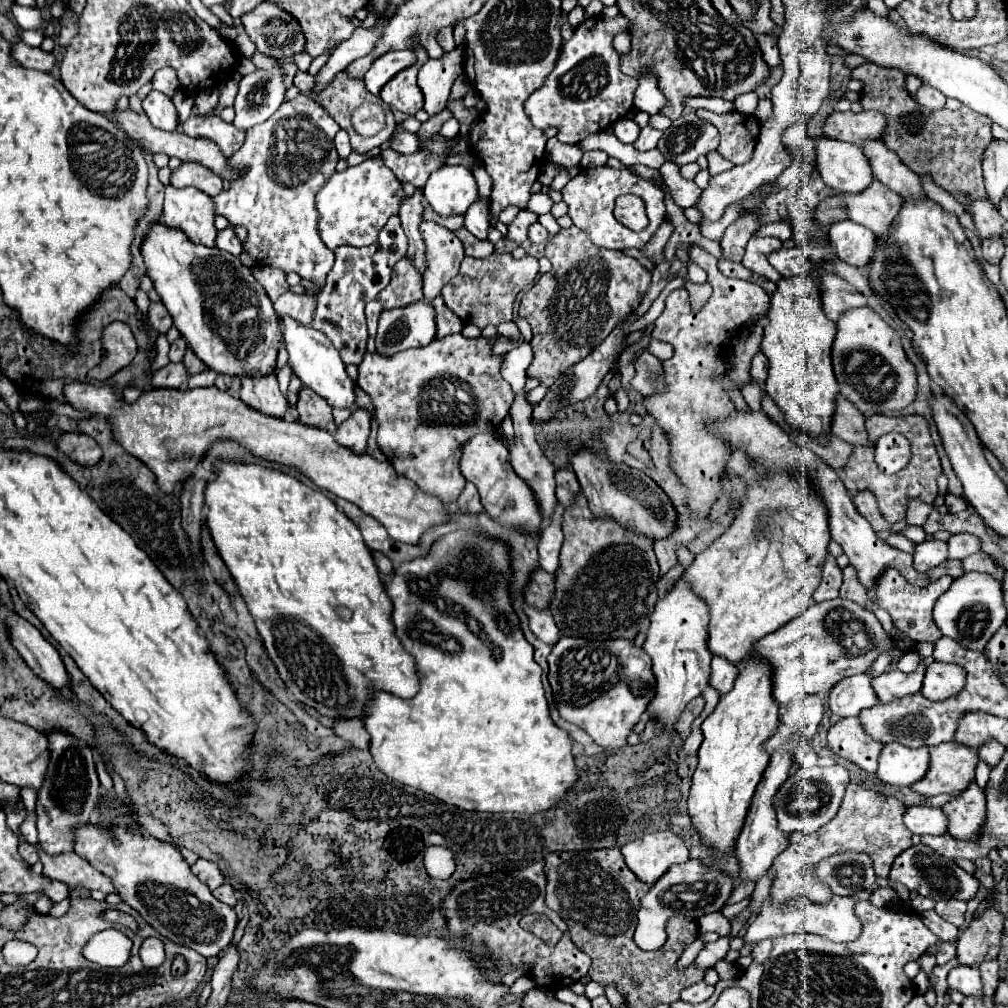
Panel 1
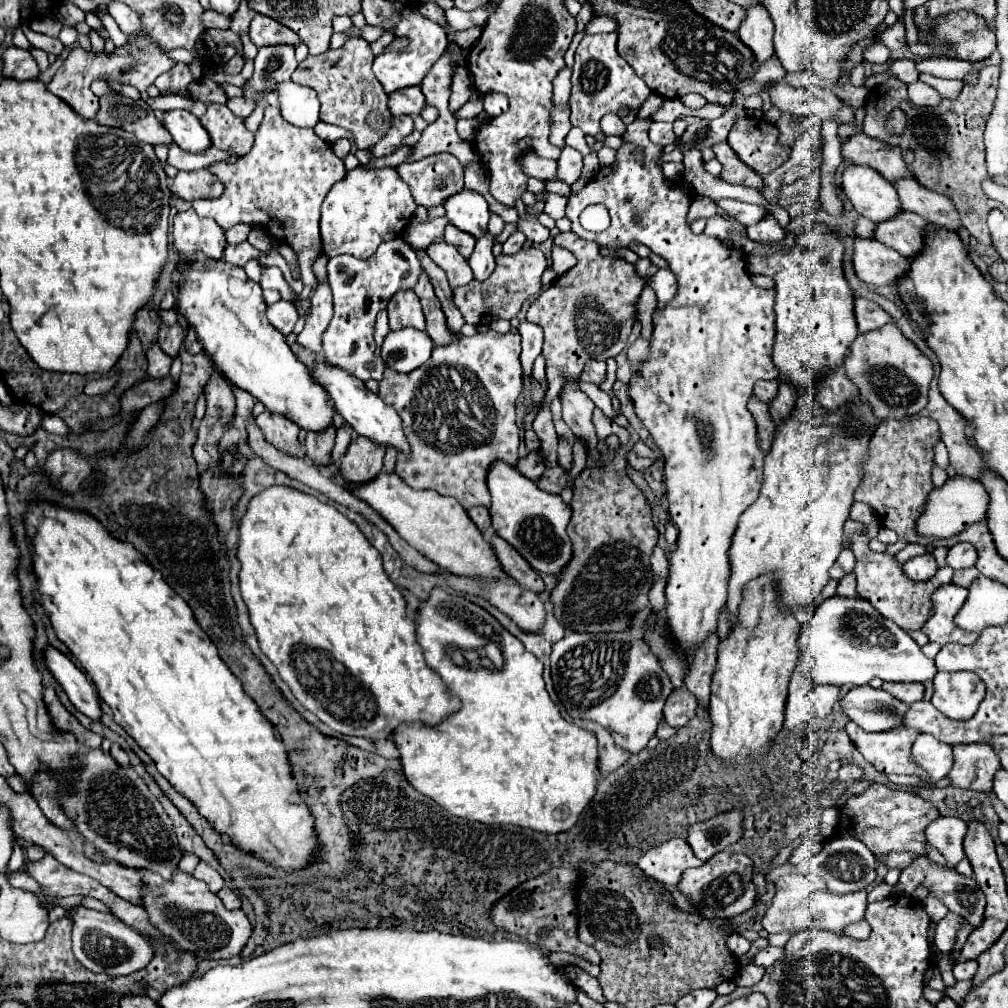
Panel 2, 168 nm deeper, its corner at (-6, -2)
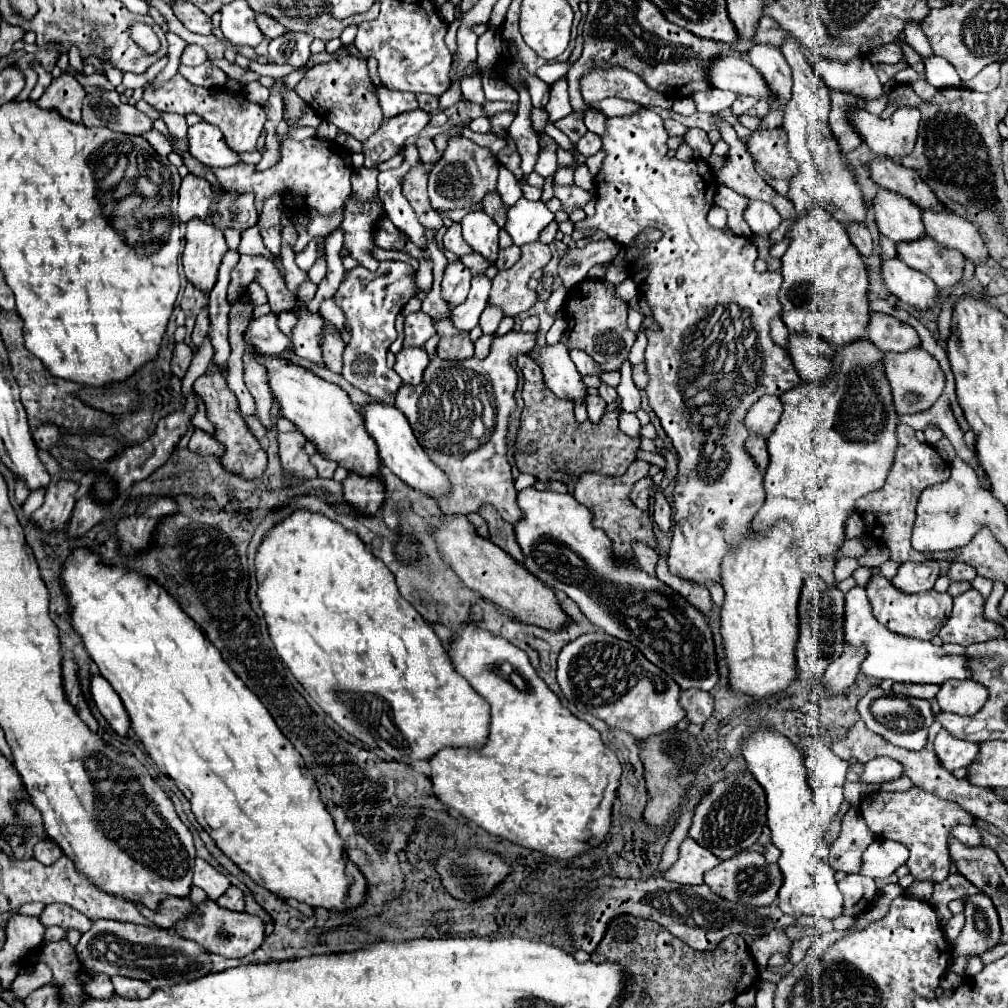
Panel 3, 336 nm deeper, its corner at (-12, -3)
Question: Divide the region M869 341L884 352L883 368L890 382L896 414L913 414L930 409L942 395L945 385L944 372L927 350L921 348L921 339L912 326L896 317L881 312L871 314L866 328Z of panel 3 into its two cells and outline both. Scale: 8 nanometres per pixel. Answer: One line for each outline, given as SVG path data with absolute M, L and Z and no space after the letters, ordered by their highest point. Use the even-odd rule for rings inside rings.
M881 312L871 314L866 332L880 352L905 353L921 348L921 339L912 326Z
M923 348L910 349L905 353L884 352L883 368L890 382L896 414L913 414L930 409L942 395L945 385L944 372L932 355Z

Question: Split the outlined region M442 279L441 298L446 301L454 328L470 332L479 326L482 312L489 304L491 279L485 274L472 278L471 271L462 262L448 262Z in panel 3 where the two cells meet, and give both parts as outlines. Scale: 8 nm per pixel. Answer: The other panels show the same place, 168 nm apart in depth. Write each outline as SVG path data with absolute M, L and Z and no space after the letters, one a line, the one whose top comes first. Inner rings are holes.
M448 262L442 279L441 298L450 309L464 303L471 287L471 271L462 262Z
M485 274L471 278L471 287L466 300L457 307L453 307L448 317L452 320L454 328L470 332L474 327L479 326L480 316L489 304L490 290L491 279L486 278Z

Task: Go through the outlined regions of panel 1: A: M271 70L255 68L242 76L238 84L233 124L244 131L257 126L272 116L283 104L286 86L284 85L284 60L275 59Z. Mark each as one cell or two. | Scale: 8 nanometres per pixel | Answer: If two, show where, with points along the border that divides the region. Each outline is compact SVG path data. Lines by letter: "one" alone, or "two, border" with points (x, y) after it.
A: one

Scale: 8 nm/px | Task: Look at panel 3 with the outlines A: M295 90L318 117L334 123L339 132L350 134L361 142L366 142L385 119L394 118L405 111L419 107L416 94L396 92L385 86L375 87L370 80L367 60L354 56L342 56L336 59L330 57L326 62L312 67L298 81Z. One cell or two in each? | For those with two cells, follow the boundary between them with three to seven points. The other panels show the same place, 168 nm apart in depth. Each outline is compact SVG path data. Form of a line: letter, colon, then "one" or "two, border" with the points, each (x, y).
A: two, border (376, 87), (373, 91), (377, 96), (377, 103), (385, 118)

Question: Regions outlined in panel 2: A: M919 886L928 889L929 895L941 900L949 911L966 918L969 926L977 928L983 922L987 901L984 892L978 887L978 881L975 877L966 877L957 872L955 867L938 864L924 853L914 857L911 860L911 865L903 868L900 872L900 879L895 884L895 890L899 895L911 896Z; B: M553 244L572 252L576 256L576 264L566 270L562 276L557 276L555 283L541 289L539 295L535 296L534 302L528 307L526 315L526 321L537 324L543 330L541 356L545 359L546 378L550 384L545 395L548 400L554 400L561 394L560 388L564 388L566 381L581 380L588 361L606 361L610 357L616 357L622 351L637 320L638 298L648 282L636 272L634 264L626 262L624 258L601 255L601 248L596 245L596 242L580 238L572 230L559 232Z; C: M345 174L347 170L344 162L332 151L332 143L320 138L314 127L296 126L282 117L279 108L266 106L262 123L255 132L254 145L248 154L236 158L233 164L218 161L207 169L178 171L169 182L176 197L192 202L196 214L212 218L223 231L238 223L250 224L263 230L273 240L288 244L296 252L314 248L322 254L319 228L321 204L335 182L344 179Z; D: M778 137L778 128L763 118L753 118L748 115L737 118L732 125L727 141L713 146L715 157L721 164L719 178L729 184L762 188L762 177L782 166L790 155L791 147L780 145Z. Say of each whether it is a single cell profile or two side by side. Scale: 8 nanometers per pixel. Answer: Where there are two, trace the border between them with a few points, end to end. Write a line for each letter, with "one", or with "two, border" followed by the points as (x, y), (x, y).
A: one
B: one
C: two, border (207, 169), (223, 185), (222, 193), (215, 198), (199, 198), (191, 201)
D: two, border (727, 141), (734, 154), (761, 177)

